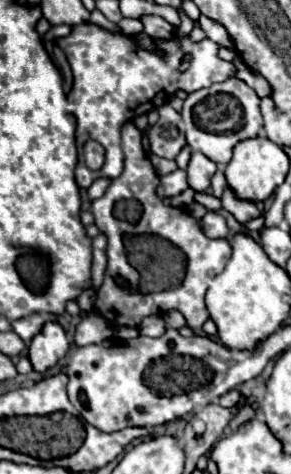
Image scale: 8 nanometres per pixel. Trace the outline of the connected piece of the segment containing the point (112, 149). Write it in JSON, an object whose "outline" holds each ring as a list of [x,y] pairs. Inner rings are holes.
{"outline":[[[91,23],[75,25],[67,37],[57,39],[57,45],[67,55],[75,79],[75,85],[67,95],[67,99],[71,103],[71,113],[75,115],[77,121],[77,133],[75,133],[77,149],[81,153],[85,141],[89,139],[99,141],[105,147],[105,165],[99,171],[91,171],[83,163],[77,163],[75,177],[81,189],[87,189],[95,179],[101,177],[115,179],[121,175],[123,171],[121,127],[127,121],[167,103],[177,89],[191,93],[209,87],[217,81],[225,81],[235,73],[233,63],[219,59],[217,55],[219,47],[209,39],[203,39],[201,43],[191,43],[189,37],[185,37],[183,41],[173,39],[155,43],[159,49],[165,51],[165,57],[157,57],[149,51],[143,51],[141,47],[135,45],[133,37],[127,37],[123,33],[115,35]],[[187,55],[189,55],[189,67],[187,71],[179,73],[177,67]]]}

